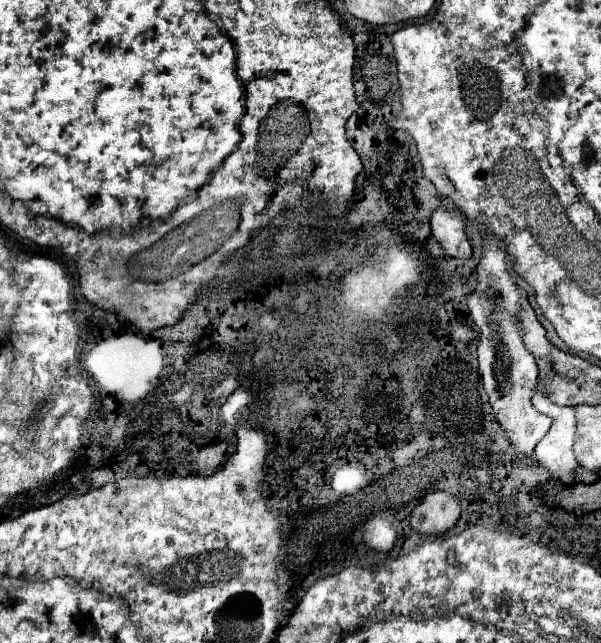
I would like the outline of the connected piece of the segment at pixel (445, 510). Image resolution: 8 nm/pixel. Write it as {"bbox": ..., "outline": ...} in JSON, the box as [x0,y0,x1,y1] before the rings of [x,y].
{"bbox":[410,491,460,535],"outline":[[[438,491],[438,493],[426,495],[424,501],[412,511],[410,525],[418,533],[440,535],[452,529],[458,517],[460,517],[458,501],[452,495]]]}

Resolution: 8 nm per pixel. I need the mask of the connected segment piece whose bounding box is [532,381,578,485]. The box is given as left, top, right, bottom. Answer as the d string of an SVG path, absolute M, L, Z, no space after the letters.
M540 381L540 383L536 385L536 395L534 395L532 403L534 403L534 407L536 407L540 413L544 413L544 415L548 415L548 417L552 419L552 427L550 427L550 431L544 435L544 439L536 445L536 449L534 449L534 459L540 463L540 467L544 467L550 475L558 477L562 483L574 485L574 483L576 483L574 473L576 473L576 469L578 469L578 463L576 463L574 453L572 453L574 433L576 433L574 411L568 409L568 407L560 407L560 405L552 403L552 401L546 397L546 391L544 391L544 389L546 389L546 381Z

